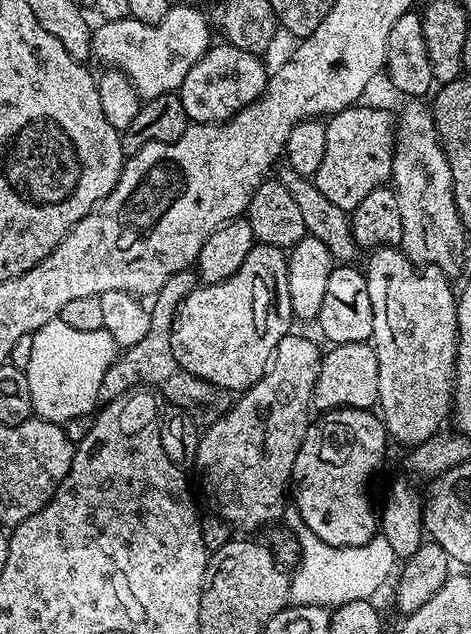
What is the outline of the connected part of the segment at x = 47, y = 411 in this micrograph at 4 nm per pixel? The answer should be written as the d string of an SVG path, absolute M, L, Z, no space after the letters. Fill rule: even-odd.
M60 320L43 324L32 336L31 364L27 364L24 371L27 384L31 384L33 414L58 424L92 415L99 402L97 393L103 376L119 353L116 340L106 329L79 332Z

